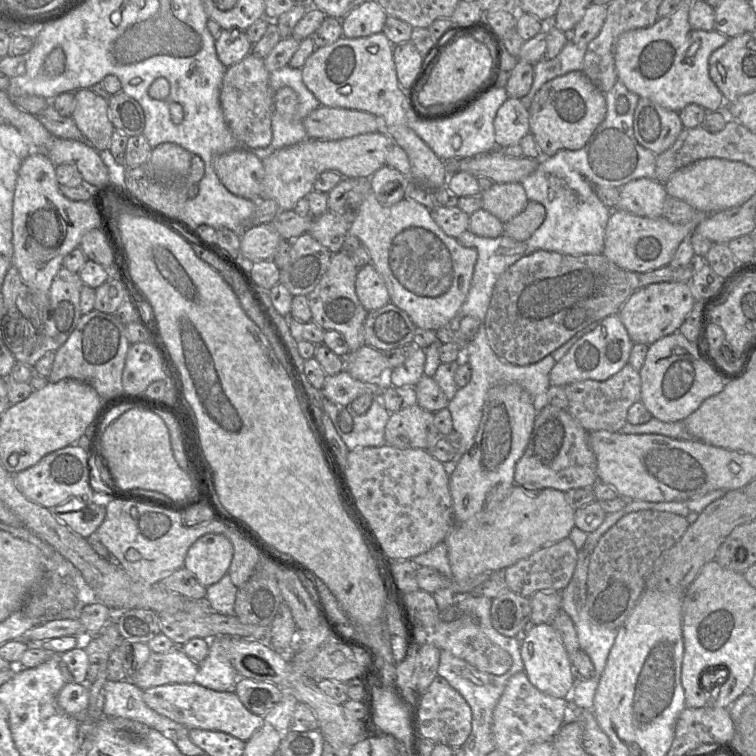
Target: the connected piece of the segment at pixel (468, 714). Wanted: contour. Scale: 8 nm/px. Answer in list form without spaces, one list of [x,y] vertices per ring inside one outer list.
[[[436,676],[425,693],[420,697],[418,725],[421,737],[434,744],[461,747],[471,732],[472,712],[466,700],[453,689],[445,678]]]

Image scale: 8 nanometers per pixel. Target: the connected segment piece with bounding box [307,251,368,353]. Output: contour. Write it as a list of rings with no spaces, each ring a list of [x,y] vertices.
[[[343,251],[332,254],[329,266],[315,289],[307,295],[312,320],[323,330],[335,330],[343,334],[349,353],[364,344],[364,321],[368,312],[361,304],[355,290],[358,268],[350,255]]]

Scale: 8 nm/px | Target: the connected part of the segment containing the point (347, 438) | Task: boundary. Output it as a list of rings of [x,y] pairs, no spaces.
[[[375,398],[368,411],[356,414],[349,409],[353,418],[353,429],[349,433],[337,431],[349,451],[363,447],[381,447],[386,445],[385,426],[390,412],[379,398]]]

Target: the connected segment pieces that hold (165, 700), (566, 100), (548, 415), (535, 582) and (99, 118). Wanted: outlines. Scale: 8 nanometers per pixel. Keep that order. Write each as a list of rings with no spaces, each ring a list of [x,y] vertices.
[[[195,682],[164,684],[143,690],[143,700],[152,710],[189,729],[228,733],[244,742],[262,727],[264,716],[255,715],[241,703],[233,690],[219,692]]]
[[[582,71],[556,77],[537,91],[528,109],[529,129],[541,157],[551,157],[560,150],[583,148],[606,116],[605,93]]]
[[[547,404],[536,414],[529,443],[515,466],[514,483],[533,491],[553,488],[567,492],[570,489],[593,487],[598,480],[589,432],[567,410]]]
[[[567,537],[542,547],[529,557],[516,562],[503,571],[509,591],[530,597],[537,591],[561,591],[570,582],[577,562],[578,549]]]
[[[79,89],[75,93],[72,119],[83,138],[96,151],[109,149],[114,126],[110,121],[108,101],[91,89]]]

